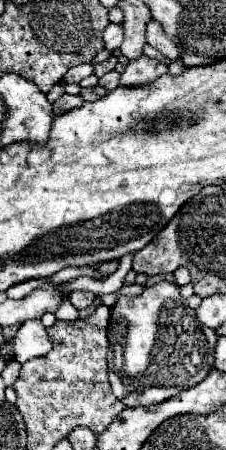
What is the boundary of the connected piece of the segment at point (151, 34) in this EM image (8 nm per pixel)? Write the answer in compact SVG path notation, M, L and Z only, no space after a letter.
M150 20L150 22L148 22L148 28L146 28L146 40L148 40L150 46L154 46L156 50L160 50L170 62L174 62L174 60L180 58L176 44L164 34L162 26L160 26L156 20Z

